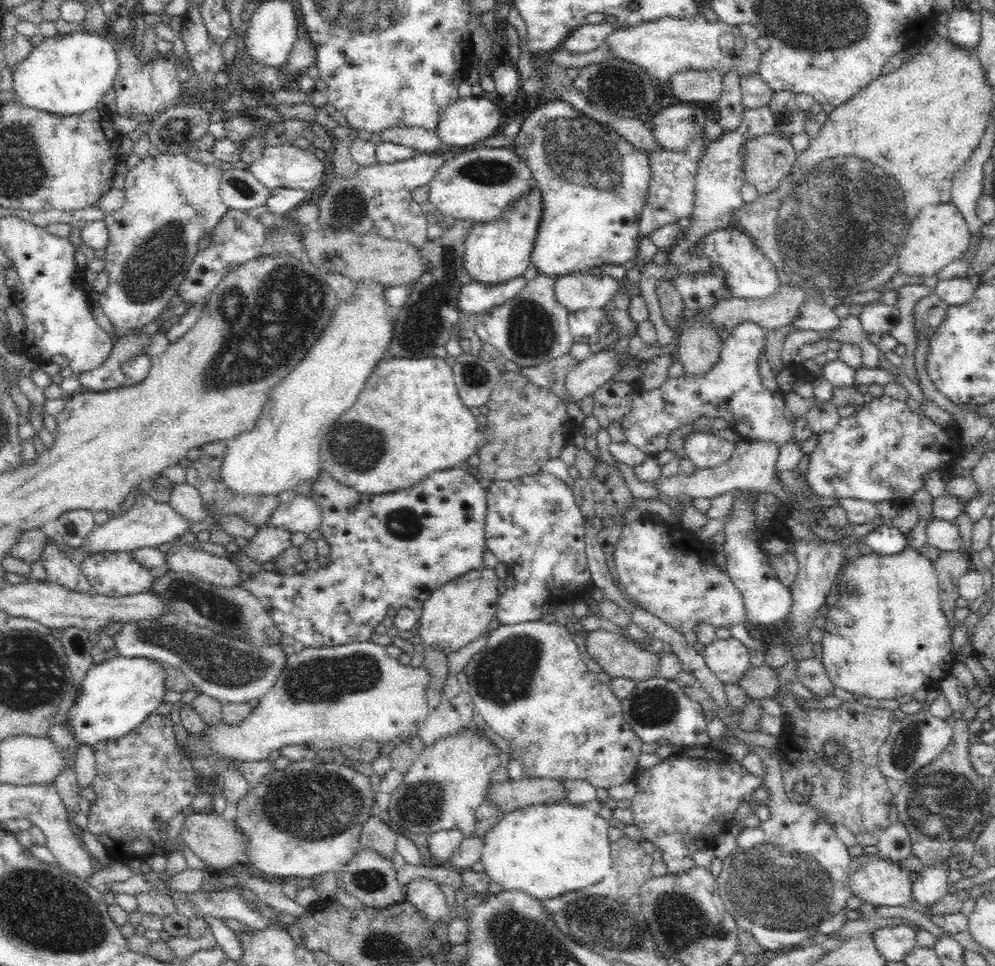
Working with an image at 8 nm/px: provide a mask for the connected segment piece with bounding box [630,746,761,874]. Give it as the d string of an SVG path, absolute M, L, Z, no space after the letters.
M704 747L683 748L672 757L660 761L655 766L643 769L631 779L636 785L636 794L631 800L631 811L634 822L643 831L644 839L654 843L663 854L664 866L667 872L682 874L684 870L694 866L692 853L698 848L708 848L713 845L715 837L725 830L724 824L734 820L734 812L740 800L750 801L752 792L761 785L760 779L748 773L741 761L731 759L723 751L706 749Z

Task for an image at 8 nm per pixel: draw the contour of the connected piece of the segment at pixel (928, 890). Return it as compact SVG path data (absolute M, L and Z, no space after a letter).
M938 863L921 870L913 882L912 899L920 905L930 906L943 899L949 893L950 882L947 879L949 866Z

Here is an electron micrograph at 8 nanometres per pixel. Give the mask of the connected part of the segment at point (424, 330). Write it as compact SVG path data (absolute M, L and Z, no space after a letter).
M452 220L439 238L428 241L419 251L424 272L410 284L408 300L402 308L394 310L392 340L388 344L386 357L416 359L434 357L436 346L445 346L451 339L452 330L463 319L458 307L461 277L464 268L465 240L473 222Z

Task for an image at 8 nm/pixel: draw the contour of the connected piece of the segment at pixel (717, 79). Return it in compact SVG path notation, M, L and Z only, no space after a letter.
M684 70L670 84L672 94L681 102L717 102L722 95L723 76L717 71Z

